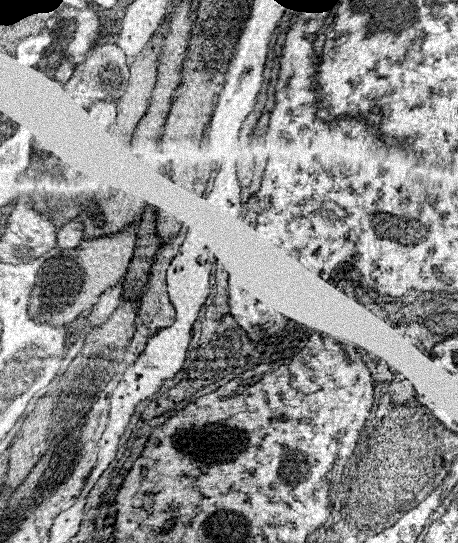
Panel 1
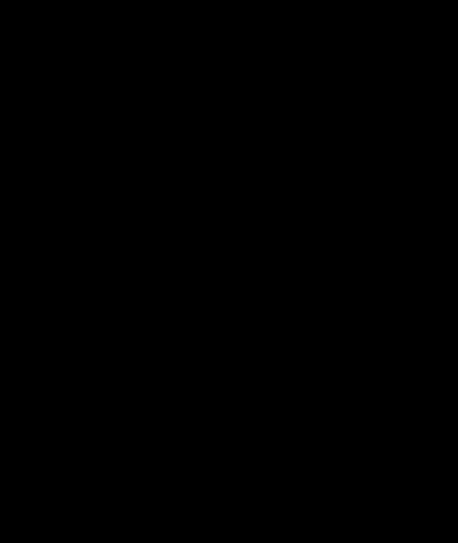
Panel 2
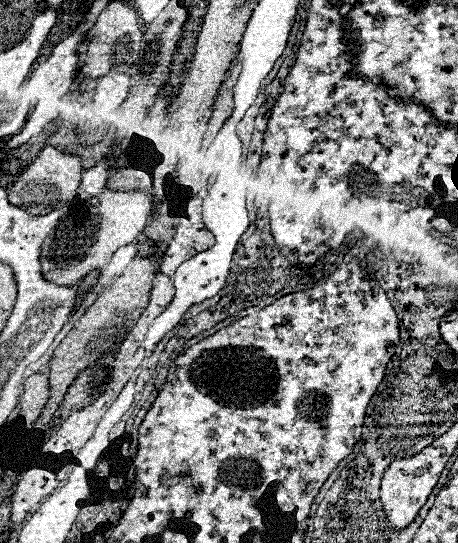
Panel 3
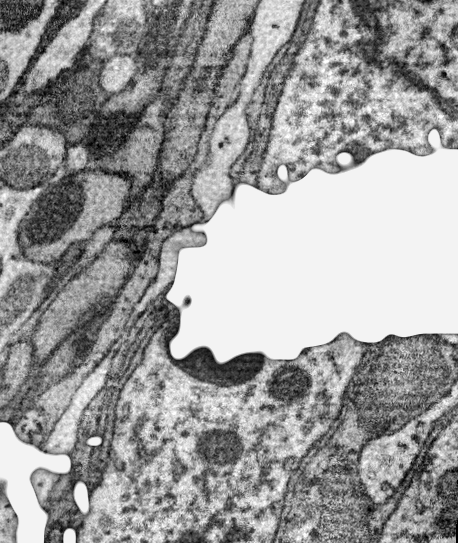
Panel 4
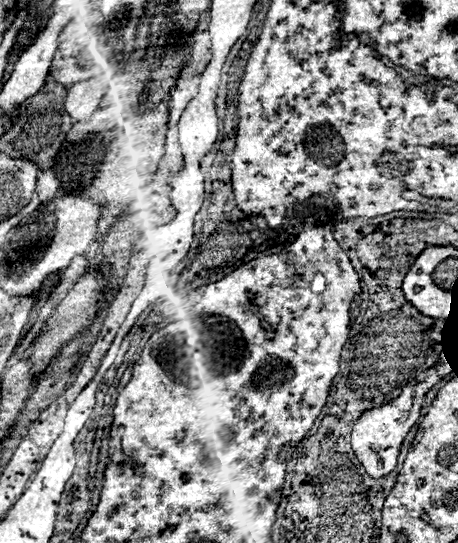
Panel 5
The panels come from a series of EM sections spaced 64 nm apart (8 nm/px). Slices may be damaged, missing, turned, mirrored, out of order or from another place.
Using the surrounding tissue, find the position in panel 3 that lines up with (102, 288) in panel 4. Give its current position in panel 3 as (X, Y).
(119, 315)

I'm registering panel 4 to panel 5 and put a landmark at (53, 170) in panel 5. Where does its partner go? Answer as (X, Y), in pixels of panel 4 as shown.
(80, 147)

